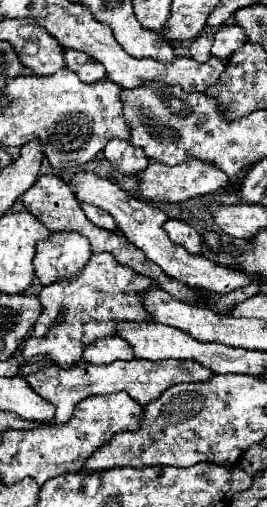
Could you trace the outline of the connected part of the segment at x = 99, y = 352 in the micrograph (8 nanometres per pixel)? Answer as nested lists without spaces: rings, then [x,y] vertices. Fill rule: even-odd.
[[[114,335],[114,337],[100,337],[96,339],[94,345],[86,347],[84,351],[84,359],[88,363],[96,363],[96,365],[106,365],[112,363],[116,359],[134,359],[134,349],[130,347],[130,343],[126,343],[126,339]]]

